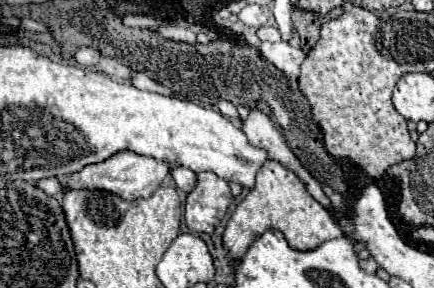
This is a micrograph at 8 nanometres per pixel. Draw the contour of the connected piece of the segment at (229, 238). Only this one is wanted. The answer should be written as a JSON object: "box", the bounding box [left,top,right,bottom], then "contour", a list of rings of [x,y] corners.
{"box":[223,161,343,263],"contour":[[[267,161],[261,167],[255,189],[251,189],[243,197],[243,201],[235,207],[235,211],[231,213],[231,219],[223,233],[223,247],[231,253],[233,261],[239,263],[241,257],[251,247],[251,243],[255,239],[259,239],[261,233],[265,233],[267,229],[281,231],[285,235],[289,247],[297,249],[297,251],[311,251],[311,249],[319,247],[323,241],[337,239],[343,235],[343,231],[335,223],[333,215],[307,193],[307,189],[295,177],[295,173],[291,173],[277,161]]]}

